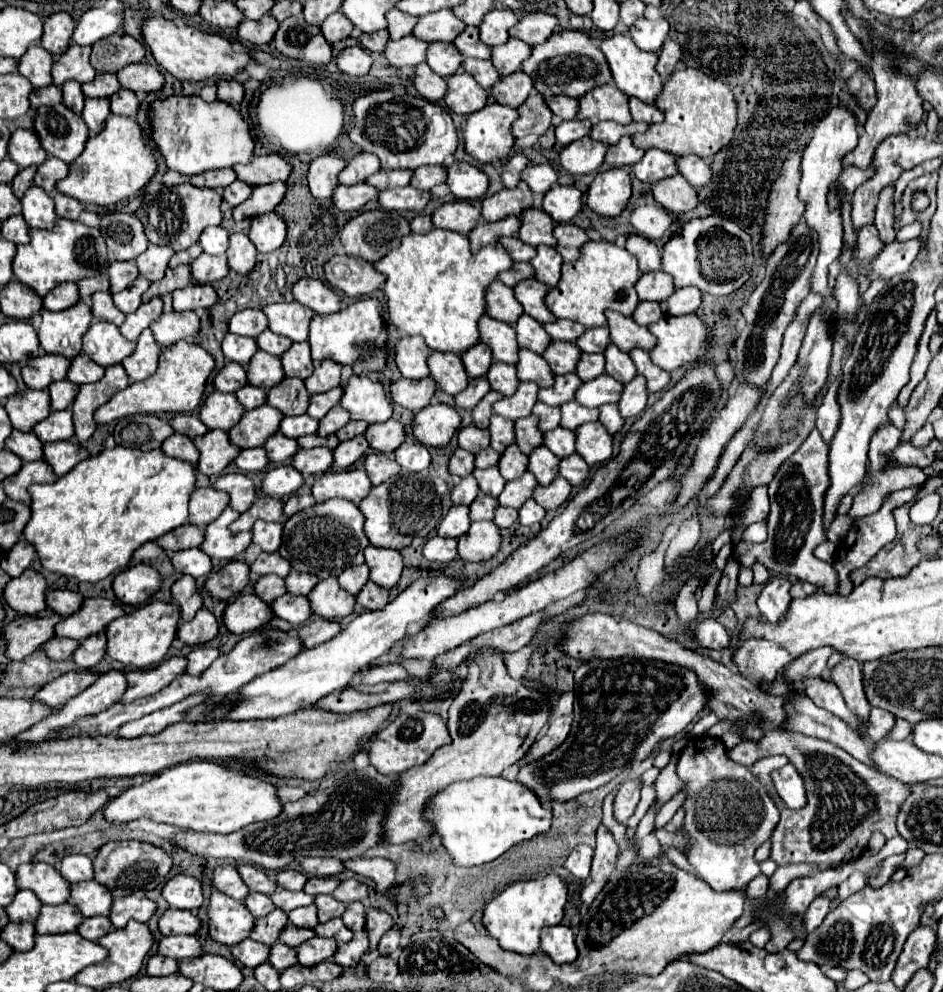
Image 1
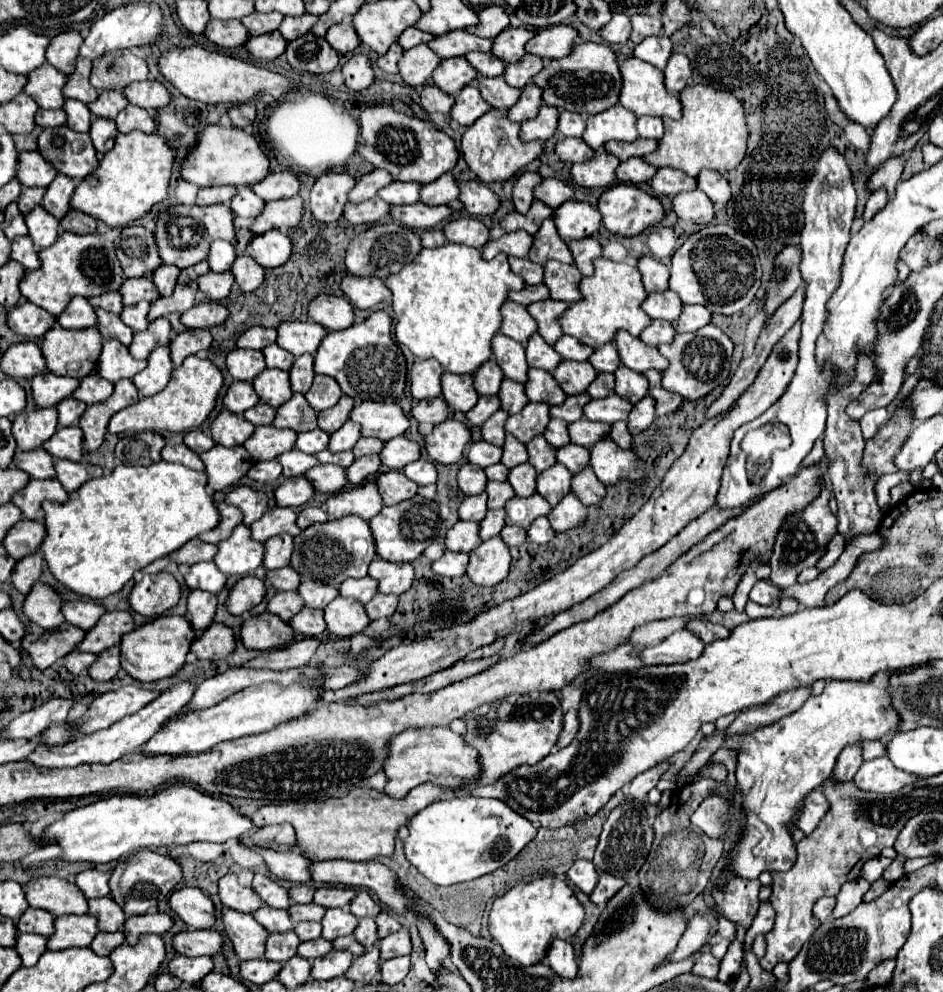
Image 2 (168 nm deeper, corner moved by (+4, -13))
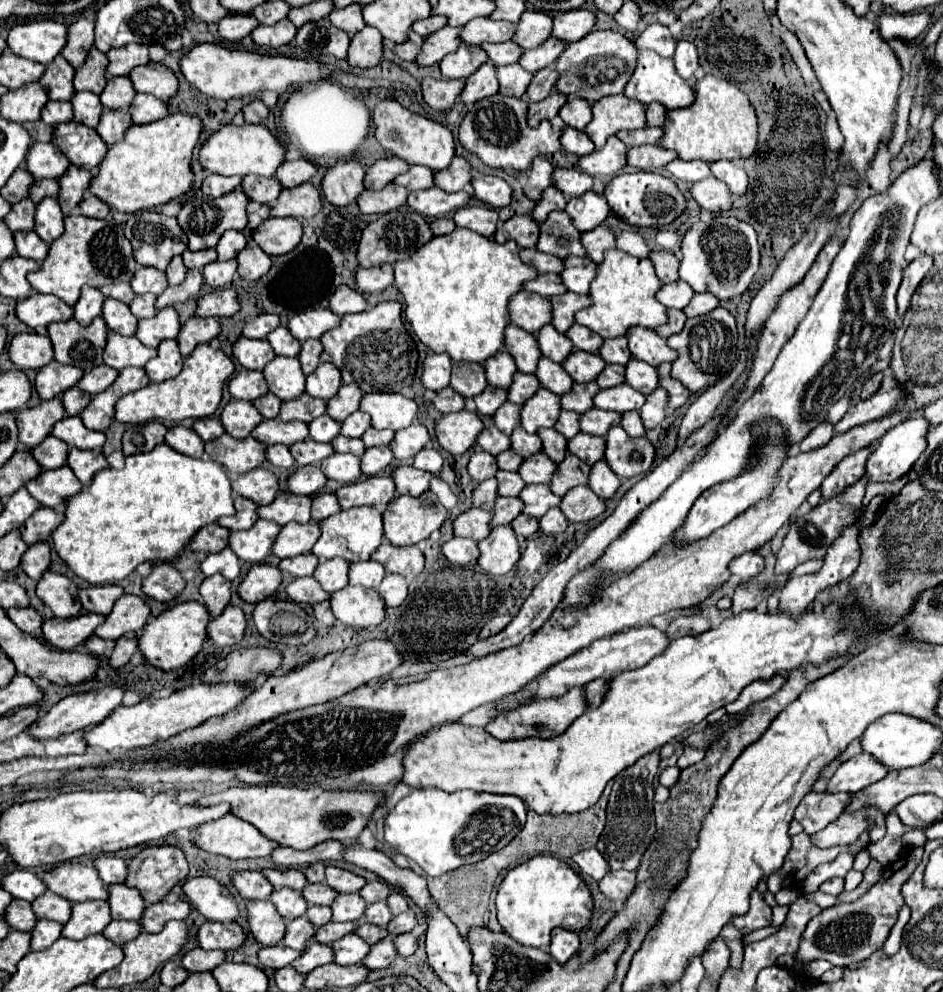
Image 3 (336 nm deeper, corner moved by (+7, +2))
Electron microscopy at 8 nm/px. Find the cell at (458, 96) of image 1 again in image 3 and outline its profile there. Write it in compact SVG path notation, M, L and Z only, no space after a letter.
M483 64L477 72L473 72L473 76L465 78L465 88L461 92L461 102L467 104L475 104L477 100L483 100L487 96L493 96L499 92L499 82L495 78L495 64Z

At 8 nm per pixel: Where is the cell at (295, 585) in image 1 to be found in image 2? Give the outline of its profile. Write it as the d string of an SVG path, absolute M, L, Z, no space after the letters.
M316 581L302 583L298 593L304 599L306 607L314 607L314 609L324 609L330 601L334 601L340 595L336 587L326 583L316 583Z

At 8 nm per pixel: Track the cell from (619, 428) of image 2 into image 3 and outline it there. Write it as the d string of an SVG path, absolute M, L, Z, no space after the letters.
M623 412L621 416L621 428L625 428L625 432L629 436L641 436L645 434L645 426L639 418L639 412Z

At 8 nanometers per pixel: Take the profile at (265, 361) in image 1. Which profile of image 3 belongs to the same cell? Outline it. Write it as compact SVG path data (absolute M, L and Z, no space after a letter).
M275 356L263 368L263 376L269 384L269 392L273 392L279 400L291 400L305 390L305 374L301 372L297 358Z

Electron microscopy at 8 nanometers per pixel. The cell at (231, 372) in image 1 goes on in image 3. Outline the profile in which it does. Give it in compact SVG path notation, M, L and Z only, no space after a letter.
M241 370L229 380L229 394L237 400L255 400L263 394L267 394L267 382L261 372Z

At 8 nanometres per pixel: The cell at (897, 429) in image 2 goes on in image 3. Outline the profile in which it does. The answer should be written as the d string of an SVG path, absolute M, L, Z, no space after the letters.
M871 446L857 450L855 454L843 458L833 472L823 480L821 490L823 490L823 500L825 498L833 498L835 494L839 494L845 486L857 482L861 476L865 476L865 460L869 460L869 452L873 452Z

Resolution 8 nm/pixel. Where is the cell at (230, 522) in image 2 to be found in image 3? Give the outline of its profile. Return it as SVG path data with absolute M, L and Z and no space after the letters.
M235 496L235 514L229 518L221 518L217 520L217 524L229 528L229 530L247 530L253 526L253 522L257 520L257 512L255 512L257 504L253 504L251 500L243 498L243 496Z

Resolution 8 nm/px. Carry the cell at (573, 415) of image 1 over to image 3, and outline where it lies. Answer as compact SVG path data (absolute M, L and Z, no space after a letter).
M593 406L593 408L589 408L589 412L581 414L579 426L581 426L581 432L605 436L611 426L619 424L619 420L621 420L619 412L607 412L607 410L601 410L601 408Z

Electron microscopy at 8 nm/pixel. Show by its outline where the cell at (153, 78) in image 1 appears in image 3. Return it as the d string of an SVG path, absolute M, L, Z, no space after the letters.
M149 62L133 68L129 80L135 86L135 92L147 92L157 96L159 100L169 100L177 92L177 76L163 64Z

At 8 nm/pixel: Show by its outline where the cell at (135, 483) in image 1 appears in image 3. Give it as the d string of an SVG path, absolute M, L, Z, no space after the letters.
M157 444L151 452L127 456L125 468L105 468L97 472L87 488L63 502L65 520L51 538L59 558L89 584L111 584L129 576L141 562L171 562L179 556L191 536L221 516L233 516L231 482L221 464L203 458L189 458L167 444Z

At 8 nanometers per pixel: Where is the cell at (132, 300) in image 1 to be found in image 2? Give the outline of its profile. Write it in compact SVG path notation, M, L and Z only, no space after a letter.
M138 303L136 307L124 307L122 311L122 321L132 329L132 331L144 331L144 327L148 327L148 315L150 311L150 303Z

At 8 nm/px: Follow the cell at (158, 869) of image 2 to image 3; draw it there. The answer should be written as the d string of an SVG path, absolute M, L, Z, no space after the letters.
M147 846L127 862L125 884L137 888L145 904L159 902L175 884L187 878L187 860L177 846Z

